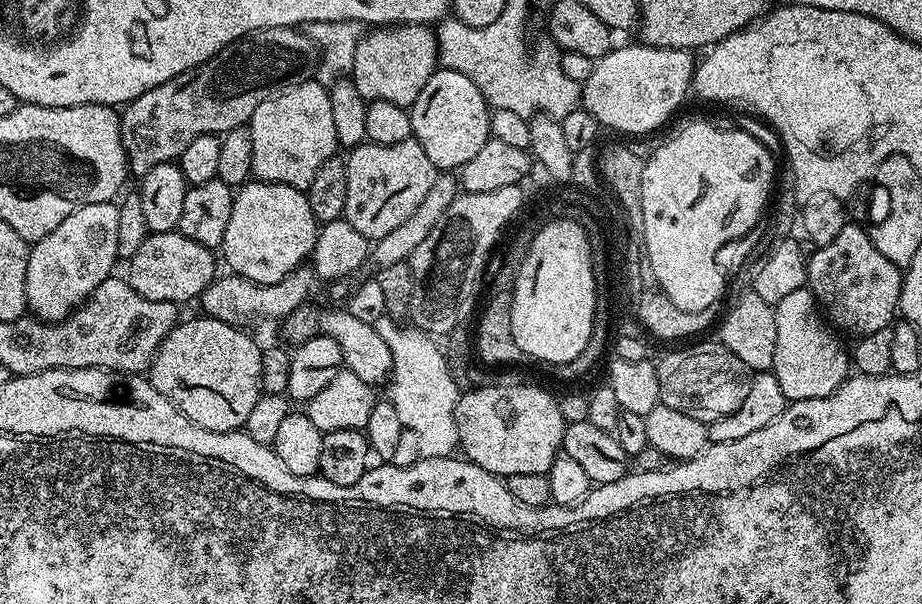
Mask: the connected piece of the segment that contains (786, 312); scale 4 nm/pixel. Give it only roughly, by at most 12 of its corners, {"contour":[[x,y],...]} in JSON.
{"contour":[[805,286],[774,307],[785,401],[826,398],[850,356]]}

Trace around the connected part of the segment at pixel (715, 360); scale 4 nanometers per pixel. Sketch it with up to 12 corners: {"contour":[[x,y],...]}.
{"contour":[[719,342],[666,353],[660,403],[706,425],[746,402],[752,369]]}

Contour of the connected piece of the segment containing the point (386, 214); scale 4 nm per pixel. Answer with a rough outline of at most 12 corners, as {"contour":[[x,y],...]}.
{"contour":[[414,138],[347,153],[343,219],[391,234],[438,174]]}

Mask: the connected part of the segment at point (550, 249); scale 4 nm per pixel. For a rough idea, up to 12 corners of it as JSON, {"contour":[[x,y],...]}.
{"contour":[[549,219],[523,249],[514,342],[568,365],[595,314],[590,242]]}

